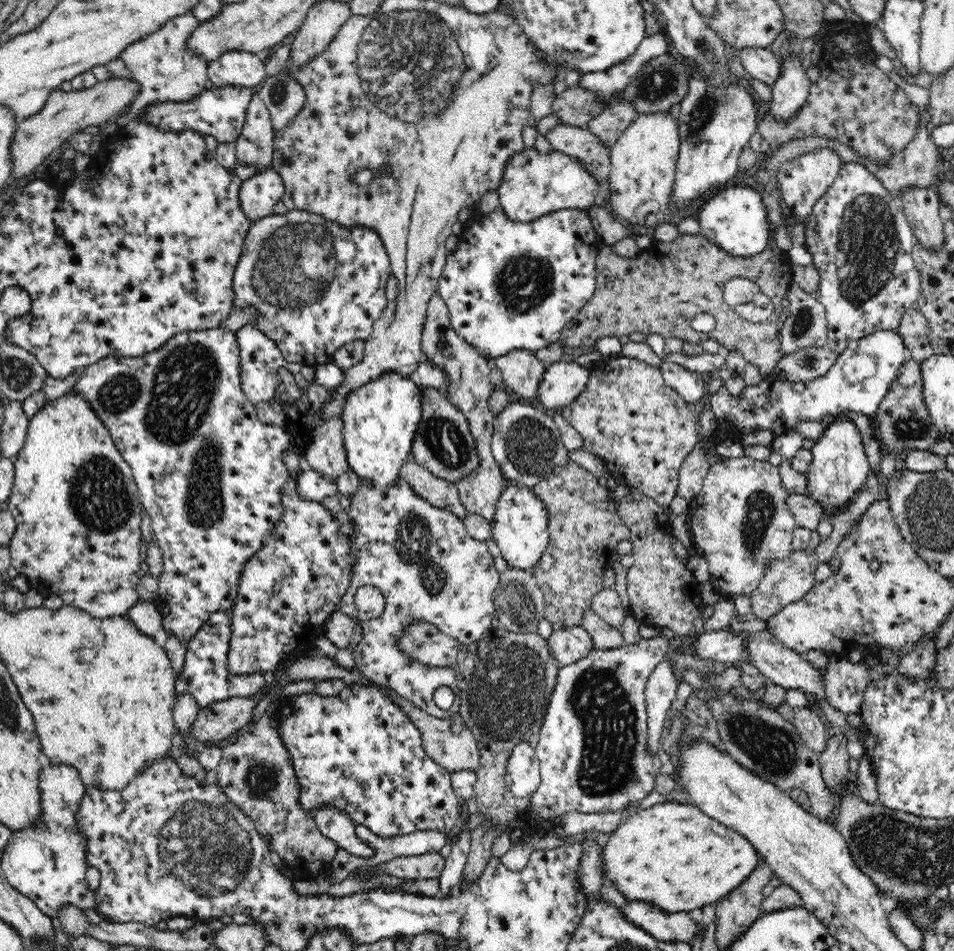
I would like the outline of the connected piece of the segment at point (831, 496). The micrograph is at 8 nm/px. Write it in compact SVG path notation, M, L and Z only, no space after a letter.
M851 417L832 422L811 448L812 464L806 473L806 495L820 502L822 516L834 517L850 504L871 476L860 432Z

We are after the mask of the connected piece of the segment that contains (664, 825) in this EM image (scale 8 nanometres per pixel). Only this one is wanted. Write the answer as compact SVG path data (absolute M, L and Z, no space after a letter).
M661 802L658 805L648 808L648 810L640 810L637 813L629 814L623 824L618 826L618 829L605 837L602 843L602 873L606 881L610 882L625 898L626 902L638 901L650 903L667 913L690 912L694 908L703 908L707 904L713 906L726 895L731 894L750 874L752 870L758 866L760 862L760 854L752 847L752 843L744 838L744 835L736 833L734 830L723 826L720 822L709 818L699 807L694 804L668 803Z

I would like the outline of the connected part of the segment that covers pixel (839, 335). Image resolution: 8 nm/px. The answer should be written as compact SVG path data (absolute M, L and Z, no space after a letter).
M844 163L836 180L812 206L812 212L803 225L806 234L804 245L821 279L813 298L826 310L827 349L838 356L844 353L850 342L858 342L880 330L898 332L904 312L915 308L920 298L921 277L912 256L916 243L912 227L900 202L879 177L860 163Z

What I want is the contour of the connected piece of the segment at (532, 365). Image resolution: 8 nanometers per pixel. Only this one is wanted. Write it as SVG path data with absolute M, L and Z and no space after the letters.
M478 350L488 362L492 362L500 370L506 386L516 392L521 401L534 398L536 390L547 364L536 358L535 353L528 350L512 350L502 356L489 356Z

